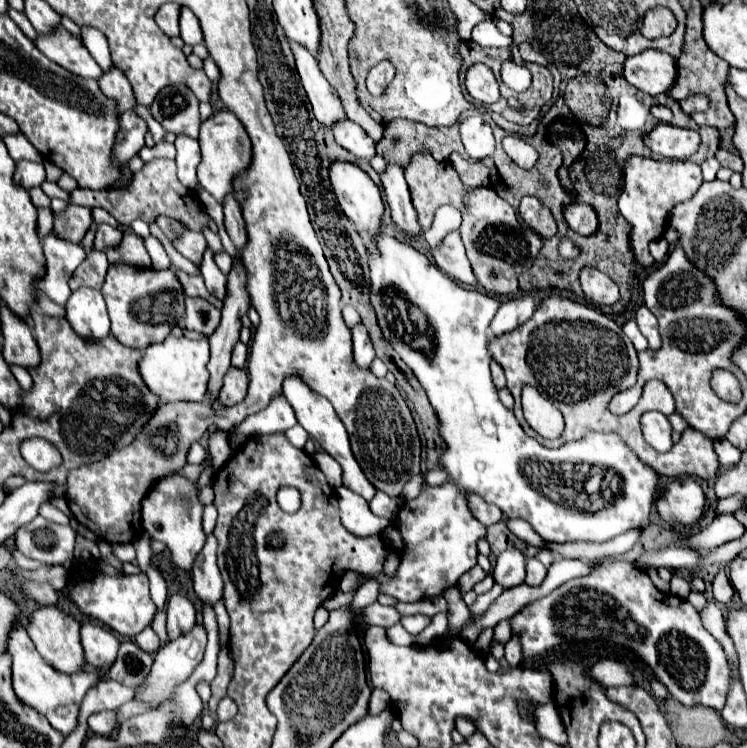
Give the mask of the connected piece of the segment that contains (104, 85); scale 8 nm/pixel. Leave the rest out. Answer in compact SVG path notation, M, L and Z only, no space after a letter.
M113 66L109 72L103 72L99 78L99 84L101 84L101 90L105 92L105 96L113 96L117 100L117 108L121 108L121 114L127 112L129 108L135 108L133 92L129 88L125 74L119 68Z

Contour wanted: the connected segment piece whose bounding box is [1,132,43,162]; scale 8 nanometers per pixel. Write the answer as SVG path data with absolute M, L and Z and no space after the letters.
M17 132L17 134L5 134L1 138L11 154L11 158L17 162L17 160L33 160L33 162L43 162L43 156L37 152L37 148L25 138L23 132Z

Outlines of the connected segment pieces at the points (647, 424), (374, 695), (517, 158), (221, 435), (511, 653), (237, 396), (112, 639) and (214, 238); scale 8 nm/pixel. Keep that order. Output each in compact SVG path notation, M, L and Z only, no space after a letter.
M645 412L645 416L641 416L641 428L643 428L643 436L645 440L657 448L659 452L667 452L673 446L671 440L671 422L667 420L665 414L661 412Z
M373 688L373 692L371 692L371 700L369 700L369 714L375 716L375 714L387 710L389 706L391 706L391 698L389 698L389 694L387 694L385 690L381 690L381 688Z
M505 136L501 144L503 144L505 154L507 154L519 168L531 170L531 168L535 166L539 154L537 154L537 150L535 150L529 142L525 142L525 138L521 138L521 136Z
M218 430L209 438L209 451L213 456L213 469L215 472L218 472L231 456L229 435L229 431Z
M512 635L504 647L505 658L510 667L518 667L522 660L522 647L520 639L516 635Z
M231 366L229 372L225 374L225 386L223 386L221 394L219 394L219 402L221 402L223 406L239 404L239 402L245 398L247 384L249 384L247 372L241 370L241 368Z
M87 620L81 626L81 642L85 648L85 660L91 666L103 668L115 662L119 640L111 630L105 630L103 626Z
M204 227L203 235L207 241L208 246L213 250L214 254L223 251L223 246L218 234L209 230L209 227Z

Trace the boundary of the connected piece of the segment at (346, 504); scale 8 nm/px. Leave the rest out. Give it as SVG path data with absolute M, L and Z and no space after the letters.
M341 486L337 490L337 496L339 496L341 522L349 532L366 537L381 535L383 530L388 527L388 520L375 516L368 507L368 502L361 496L357 496L355 492Z

